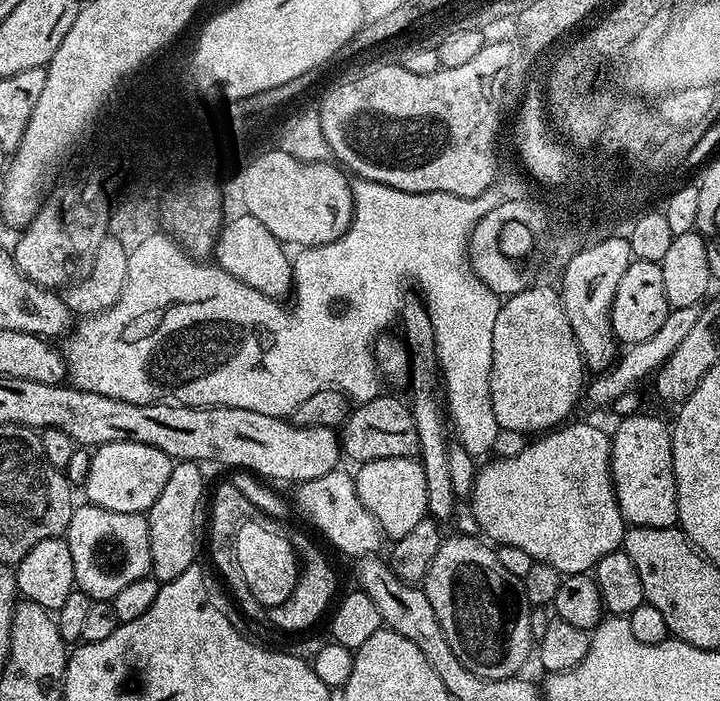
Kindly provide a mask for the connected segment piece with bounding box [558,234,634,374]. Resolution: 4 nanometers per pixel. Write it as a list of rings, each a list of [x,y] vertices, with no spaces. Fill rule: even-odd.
[[[617,234],[581,250],[562,268],[564,277],[558,283],[562,306],[566,310],[566,318],[570,318],[570,330],[574,330],[585,365],[591,371],[593,368],[593,373],[603,374],[616,362],[618,341],[610,326],[610,310],[618,281],[622,274],[626,274],[626,266],[630,266],[633,259],[627,235]]]

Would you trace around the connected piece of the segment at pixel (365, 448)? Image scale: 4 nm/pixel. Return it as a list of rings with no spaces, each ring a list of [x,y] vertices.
[[[381,394],[372,400],[357,403],[348,413],[348,421],[342,425],[338,436],[343,455],[356,460],[357,465],[378,458],[415,457],[420,451],[418,429],[414,426],[412,412],[407,403],[396,396]]]

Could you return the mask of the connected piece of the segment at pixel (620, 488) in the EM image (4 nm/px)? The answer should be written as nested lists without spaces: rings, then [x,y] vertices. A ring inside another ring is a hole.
[[[656,416],[623,417],[611,433],[612,485],[625,521],[638,528],[670,528],[677,523],[676,475],[672,457],[672,430]]]

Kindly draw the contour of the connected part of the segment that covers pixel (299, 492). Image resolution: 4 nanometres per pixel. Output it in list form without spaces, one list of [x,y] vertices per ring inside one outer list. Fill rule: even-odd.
[[[334,470],[330,474],[322,474],[322,478],[307,480],[301,484],[296,484],[296,496],[294,495],[294,504],[297,509],[308,515],[308,520],[341,552],[344,556],[356,556],[363,558],[365,556],[376,556],[379,548],[386,543],[386,537],[382,526],[362,506],[362,498],[358,498],[356,489],[356,477],[351,471],[340,472]]]

